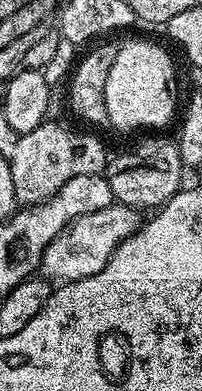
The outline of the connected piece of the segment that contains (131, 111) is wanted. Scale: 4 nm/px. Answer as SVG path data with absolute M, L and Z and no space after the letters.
M136 38L133 42L128 42L126 44L123 43L119 47L117 52L117 56L114 58L114 64L111 65L110 74L106 79L105 86L105 106L106 112L108 113L107 125L109 127L113 126L114 129L120 130L148 130L144 132L156 132L159 126L164 126L168 122L168 118L177 117L178 114L178 106L176 110L176 66L172 63L172 58L167 54L166 51L163 50L162 47L159 46L156 42L147 42L144 38Z

